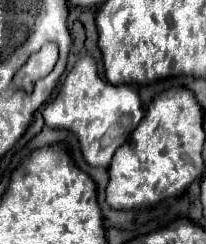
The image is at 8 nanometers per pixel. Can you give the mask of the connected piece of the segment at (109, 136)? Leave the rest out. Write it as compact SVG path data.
M84 56L68 72L58 98L48 104L42 114L48 128L70 130L78 136L82 156L90 166L108 168L116 148L128 140L130 132L134 132L138 126L138 120L142 120L144 108L138 92L132 86L114 86L108 80L102 80L96 72L94 58Z

